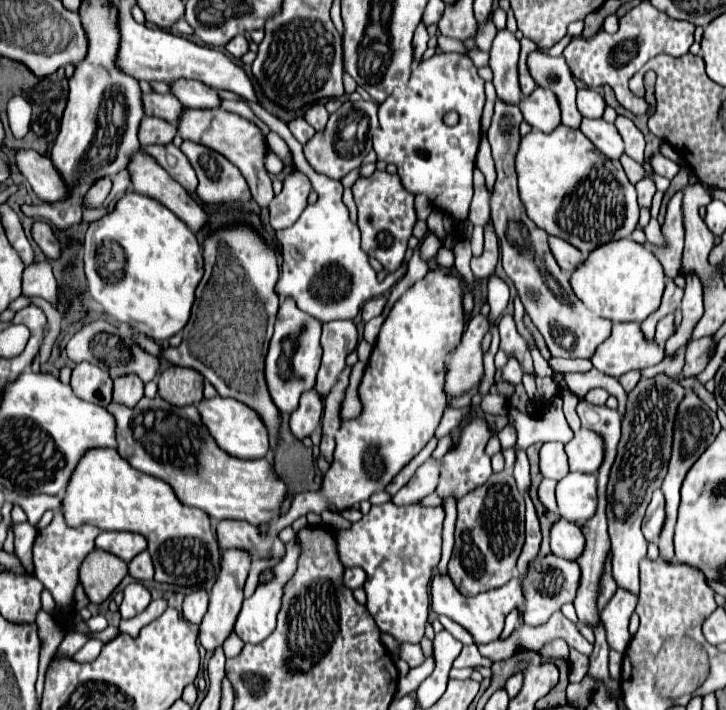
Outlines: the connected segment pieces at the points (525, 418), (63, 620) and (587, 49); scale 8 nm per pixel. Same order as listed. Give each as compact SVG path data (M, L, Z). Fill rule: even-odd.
M559 397L553 401L551 411L547 411L541 417L531 417L531 415L525 415L517 409L511 409L509 421L517 429L517 435L519 435L517 447L519 449L527 449L539 441L543 441L543 443L545 441L569 443L573 439L573 431L571 431L569 423L565 421Z
M61 511L55 513L53 521L39 531L33 545L34 575L39 579L55 601L55 619L63 629L71 627L73 623L73 601L75 601L75 589L79 585L79 567L83 559L95 549L95 537L99 535L99 527L93 525L81 525L77 529L69 527L65 523L65 517Z
M641 3L619 21L617 33L609 35L601 31L591 39L583 37L571 39L571 43L563 51L563 57L575 79L583 81L587 87L599 87L605 83L611 85L617 101L625 109L629 109L635 115L645 115L649 113L649 103L645 101L645 97L637 97L629 91L627 87L629 77L633 77L645 65L645 61L649 61L659 53L669 53L673 57L687 53L689 47L693 45L693 33L695 33L693 23L671 19L665 11L655 9L651 3Z

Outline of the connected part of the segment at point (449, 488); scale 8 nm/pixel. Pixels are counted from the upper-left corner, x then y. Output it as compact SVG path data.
M473 419L467 427L461 429L461 437L459 443L455 445L455 449L451 449L445 457L443 457L443 471L441 471L441 483L437 487L437 493L447 499L449 495L453 495L455 499L459 499L461 495L469 493L473 487L479 487L481 483L485 483L493 469L491 469L491 459L485 455L485 445L491 439L489 427L485 423L485 419Z

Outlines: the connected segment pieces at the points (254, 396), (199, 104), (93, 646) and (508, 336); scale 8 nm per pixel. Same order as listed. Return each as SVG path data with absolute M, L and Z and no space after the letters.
M233 227L211 233L203 243L203 259L205 259L205 275L197 287L195 307L193 307L193 327L187 335L187 325L183 329L183 341L177 349L163 351L163 357L175 365L191 367L199 371L221 397L233 397L251 409L255 409L265 425L269 427L271 435L279 429L279 411L273 407L269 399L265 379L263 379L263 363L267 355L267 345L273 335L273 323L279 309L279 295L275 285L279 281L277 257L275 251L249 227Z
M173 83L173 95L191 109L215 109L221 107L221 97L215 89L207 87L205 83Z
M89 639L87 645L85 645L81 651L77 651L77 653L73 655L73 661L77 661L77 663L89 663L89 661L95 661L97 655L100 654L103 645L104 643L101 643L99 639Z
M503 315L497 323L499 327L499 335L501 335L501 349L505 349L507 355L515 353L519 363L525 367L525 371L533 373L533 361L531 361L531 355L527 353L527 347L525 347L525 341L523 337L517 333L515 329L515 321L513 321L513 315Z

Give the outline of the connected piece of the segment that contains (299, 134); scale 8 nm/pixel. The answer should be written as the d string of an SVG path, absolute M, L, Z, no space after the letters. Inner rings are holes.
M293 117L287 125L289 125L291 133L297 137L297 141L303 143L303 145L305 145L313 135L315 135L315 129L313 129L313 127L303 119L303 117Z

